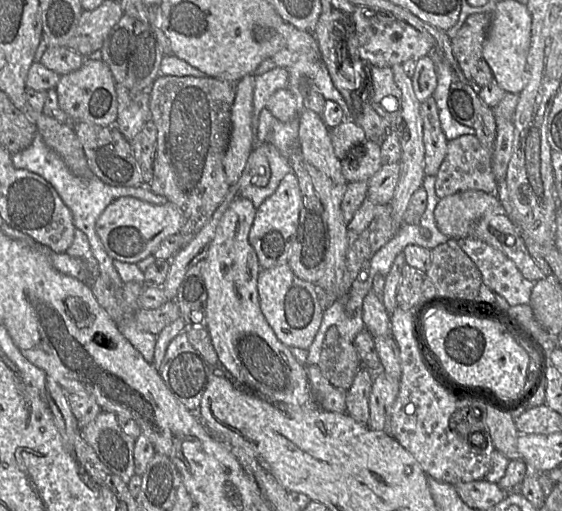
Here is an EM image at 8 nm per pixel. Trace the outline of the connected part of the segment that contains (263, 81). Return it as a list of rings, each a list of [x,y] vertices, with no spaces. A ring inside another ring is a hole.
[[[276,67],[263,74],[254,75],[252,129],[257,129],[260,113],[267,108],[272,94],[279,89],[287,89],[289,85],[288,69]]]

